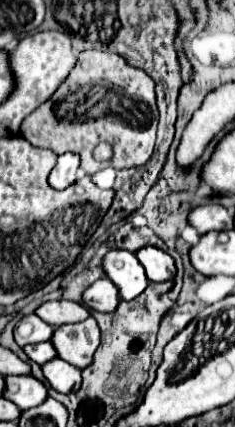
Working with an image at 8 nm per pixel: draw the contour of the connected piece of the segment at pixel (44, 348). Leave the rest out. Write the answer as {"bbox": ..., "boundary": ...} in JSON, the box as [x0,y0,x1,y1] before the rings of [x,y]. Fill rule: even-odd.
{"bbox":[23,341,57,365],"boundary":[[[45,341],[45,343],[35,343],[35,345],[25,345],[23,351],[25,351],[25,355],[27,355],[31,361],[35,361],[35,363],[39,363],[39,365],[43,365],[43,363],[47,363],[47,361],[51,361],[51,359],[57,357],[57,355],[55,355],[55,349],[51,347],[49,341]]]}

